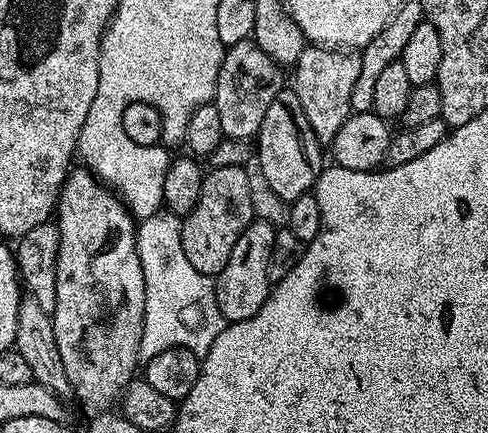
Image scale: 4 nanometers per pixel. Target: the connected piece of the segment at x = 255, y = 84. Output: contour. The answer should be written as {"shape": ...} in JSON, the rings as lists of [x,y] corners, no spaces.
{"shape":[[[248,39],[230,46],[224,52],[221,71],[217,75],[217,87],[213,103],[221,111],[221,131],[226,139],[251,141],[258,138],[261,119],[269,111],[269,103],[284,88],[284,70],[254,40]]]}

